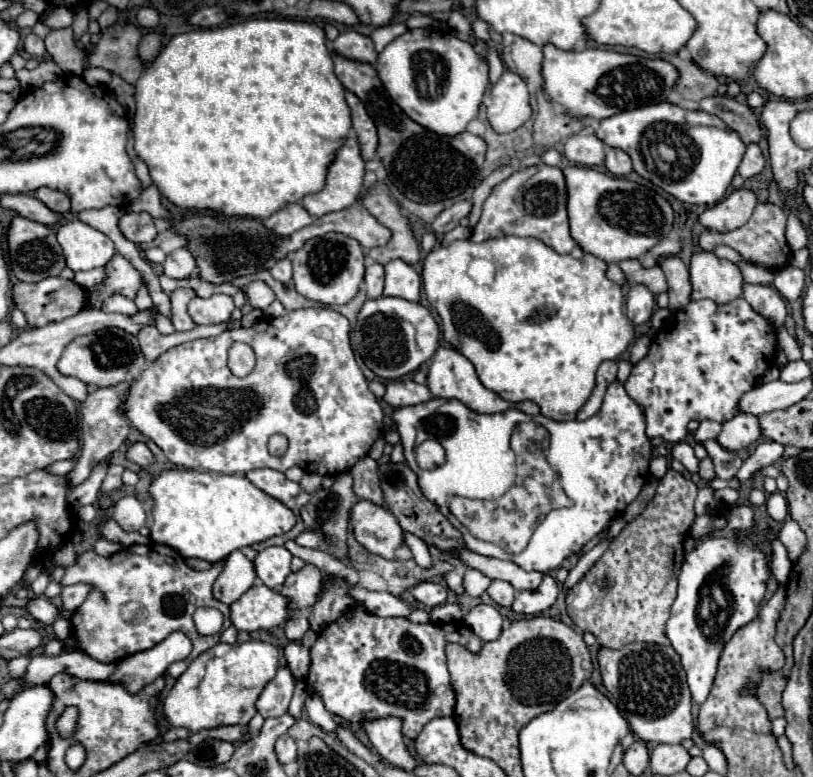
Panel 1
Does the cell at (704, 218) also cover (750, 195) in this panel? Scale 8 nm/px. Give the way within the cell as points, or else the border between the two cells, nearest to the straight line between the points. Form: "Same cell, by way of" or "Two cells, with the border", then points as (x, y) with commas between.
Same cell, by way of (729, 214)

